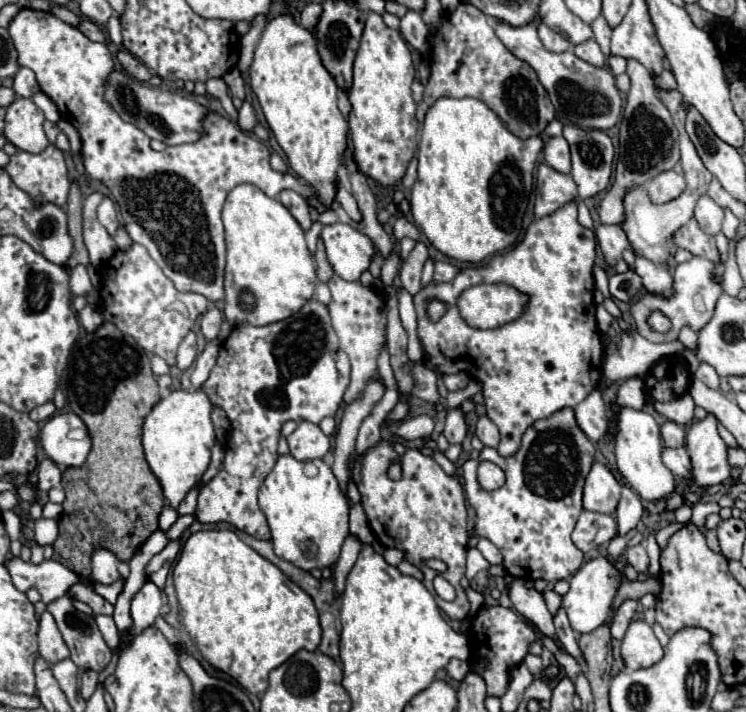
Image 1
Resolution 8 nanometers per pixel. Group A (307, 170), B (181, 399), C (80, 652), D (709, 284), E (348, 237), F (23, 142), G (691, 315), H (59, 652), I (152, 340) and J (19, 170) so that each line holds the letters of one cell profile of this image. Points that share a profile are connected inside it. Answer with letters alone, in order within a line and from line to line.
A
B
C
D G
E
F
H
I
J

